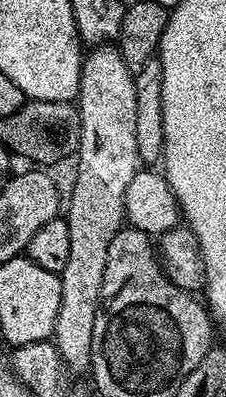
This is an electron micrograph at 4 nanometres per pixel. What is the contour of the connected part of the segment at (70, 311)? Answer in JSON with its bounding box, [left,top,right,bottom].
[52,44,140,371]

